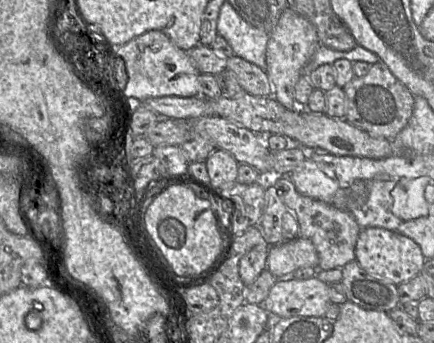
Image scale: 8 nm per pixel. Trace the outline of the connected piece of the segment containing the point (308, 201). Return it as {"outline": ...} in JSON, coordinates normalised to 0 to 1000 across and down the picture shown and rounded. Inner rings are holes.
{"outline":[[[631,513],[615,528],[634,539],[645,577],[682,630],[689,650],[689,688],[714,697],[724,711],[735,749],[733,787],[788,781],[818,758],[820,708],[832,662],[804,618],[696,569],[666,513]]]}

